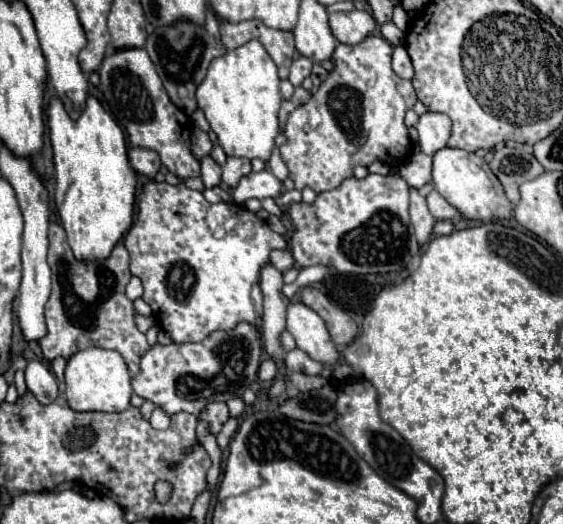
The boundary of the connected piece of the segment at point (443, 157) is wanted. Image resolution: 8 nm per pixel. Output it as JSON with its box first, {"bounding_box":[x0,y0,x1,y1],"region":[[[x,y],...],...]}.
{"bounding_box":[433,147,513,221],"region":[[[445,147],[433,155],[433,185],[435,189],[467,219],[471,221],[495,221],[509,219],[513,205],[505,197],[503,185],[491,175],[483,157],[463,149]]]}

